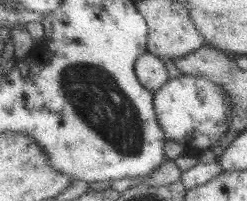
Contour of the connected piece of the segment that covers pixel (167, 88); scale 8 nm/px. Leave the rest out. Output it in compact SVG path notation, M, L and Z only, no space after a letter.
M188 75L169 78L152 92L152 96L156 120L164 133L163 149L168 160L210 149L229 127L227 110L231 102L221 87L208 78Z

